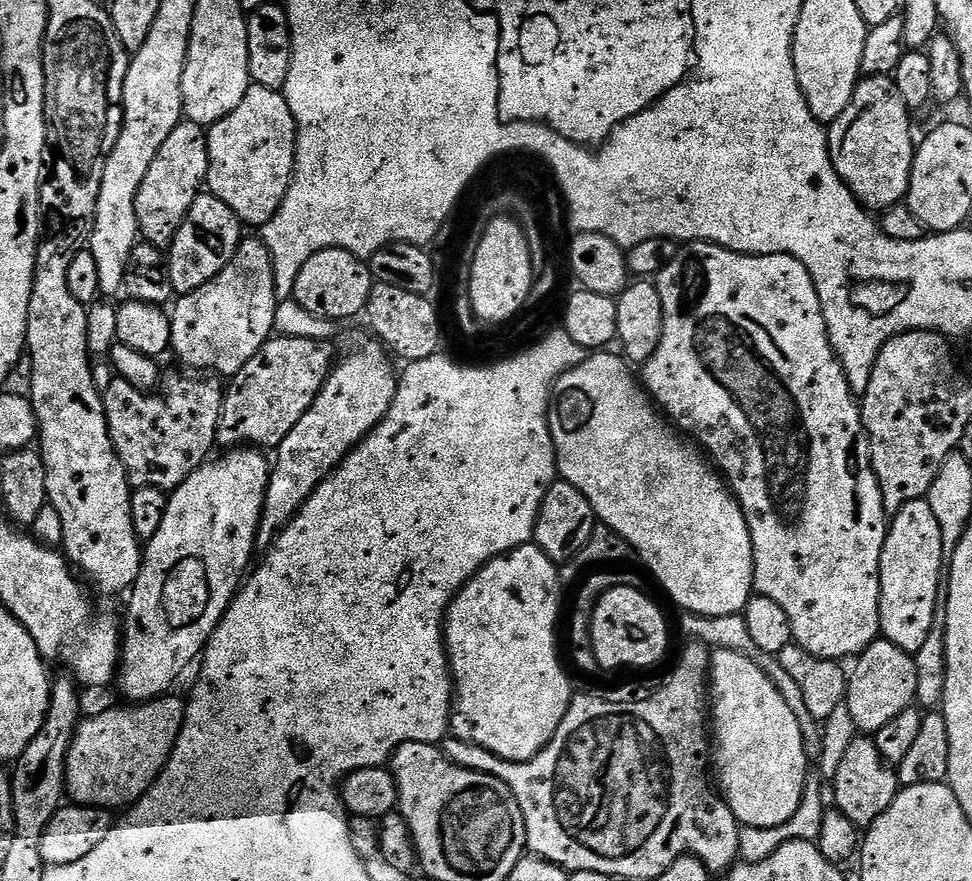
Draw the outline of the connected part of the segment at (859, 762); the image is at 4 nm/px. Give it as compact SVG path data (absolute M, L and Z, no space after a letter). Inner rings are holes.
M864 734L857 735L856 740L850 744L850 750L846 752L841 765L838 766L838 774L834 777L834 784L836 784L835 807L842 814L846 814L846 818L850 818L850 822L854 822L856 827L861 830L869 828L888 809L890 802L894 802L894 798L901 789L897 769L889 766L882 758L882 754L878 754L875 739Z

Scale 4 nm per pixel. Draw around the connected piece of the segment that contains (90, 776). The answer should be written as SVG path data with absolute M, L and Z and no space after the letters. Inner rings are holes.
M169 694L81 719L66 758L67 799L87 808L109 810L124 810L141 800L172 757L184 724L184 706L183 699Z

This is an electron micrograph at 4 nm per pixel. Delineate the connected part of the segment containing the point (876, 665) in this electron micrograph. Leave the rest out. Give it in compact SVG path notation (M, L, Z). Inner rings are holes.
M878 638L866 651L860 653L855 664L856 669L851 669L848 677L846 703L850 710L850 718L854 718L861 733L874 734L882 730L882 726L894 722L898 714L916 704L918 670L913 653L903 652L889 640Z

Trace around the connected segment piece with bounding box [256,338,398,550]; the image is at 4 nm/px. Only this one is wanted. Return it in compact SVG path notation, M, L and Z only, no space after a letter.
M375 338L350 349L341 360L339 357L318 398L314 398L314 406L298 418L298 426L275 449L260 529L256 532L257 549L272 547L273 540L294 519L316 487L384 421L398 387L398 372L392 369L391 362L384 345Z

